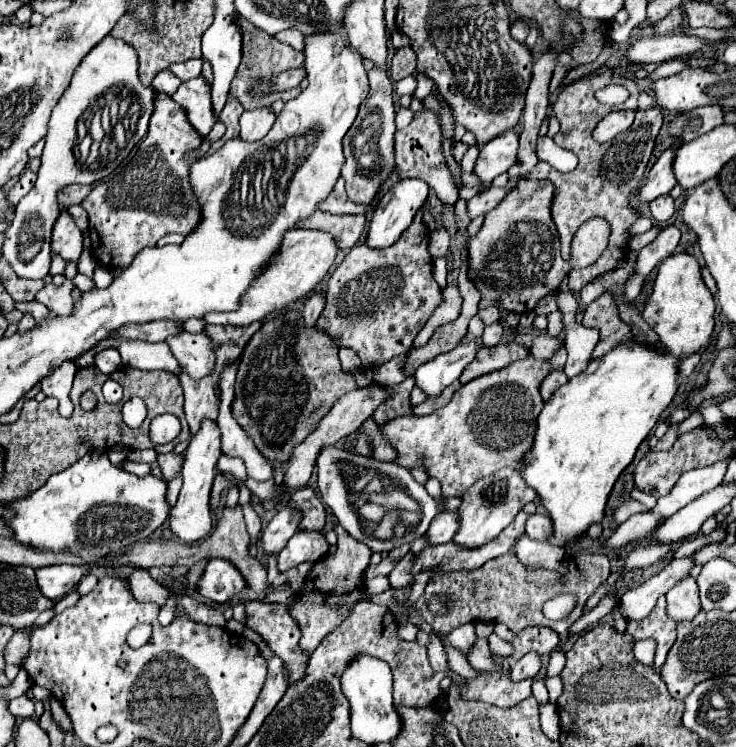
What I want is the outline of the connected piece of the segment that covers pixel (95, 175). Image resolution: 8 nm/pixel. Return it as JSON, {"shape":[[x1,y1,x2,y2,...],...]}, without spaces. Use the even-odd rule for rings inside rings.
{"shape":[[105,37,97,47,93,47,93,51,89,51,89,55,81,61,81,65,77,67,71,85,67,87,67,91,63,93,63,97,59,99,59,103,55,105,51,119,49,119,49,129,47,129,47,141,45,141,45,149,43,149,43,159,41,159,41,169,37,173,37,181,33,185,33,189,19,201,17,211,15,211,15,219,9,225,9,229,5,231,5,243,1,249,1,255,9,261,9,265,13,267,13,271,19,277,27,277,27,279,43,279,49,273,49,265,51,265,51,251,49,251,49,241,51,241,51,229,53,223,59,215,59,205,57,205,57,191,61,191,65,185,71,183,79,183,79,185,93,185,107,177,122,162,139,143,148,131,151,111,153,111,153,95,155,91,151,87,143,87,139,77,137,77,137,53,131,45,127,45,121,39,113,39,113,37],[113,87,127,87,131,91,131,95,141,97,141,107,143,107,143,115,139,117,137,128,134,135,127,141,125,147,118,152,116,159,109,163,105,168,98,171,89,171,82,169,77,163,75,155,73,155,73,145,75,145,75,125,79,121,79,117,87,111,87,107,97,101,103,93,107,93]]}

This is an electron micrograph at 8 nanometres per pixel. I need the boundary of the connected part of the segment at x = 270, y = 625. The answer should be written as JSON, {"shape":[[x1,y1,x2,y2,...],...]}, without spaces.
{"shape":[[245,601,247,627,257,631,267,645,285,661,289,669,289,681,297,681,305,675,307,655,299,649,299,625,289,615,287,605,269,605,263,601]]}

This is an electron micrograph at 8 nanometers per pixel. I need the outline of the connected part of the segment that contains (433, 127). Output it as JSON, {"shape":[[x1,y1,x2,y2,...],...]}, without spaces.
{"shape":[[423,105,423,111,417,113,405,129,399,129,395,133,395,169,401,179,417,177,417,179,423,179,425,183,429,183,429,187,437,193,437,197,443,203,453,205,457,201,459,189,453,181,453,177,449,175,449,169,447,169,443,153,441,153,441,129,439,129,439,121,437,121,437,115,433,109,427,109]]}

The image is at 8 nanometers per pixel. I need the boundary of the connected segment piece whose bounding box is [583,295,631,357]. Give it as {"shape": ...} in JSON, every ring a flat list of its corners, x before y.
{"shape":[[601,295,597,297,597,301,587,305,583,315,583,325,601,331,601,341,597,343,593,357,601,357,609,353,615,345,627,341,631,335,629,325,619,319,617,303,613,301,613,295]]}

